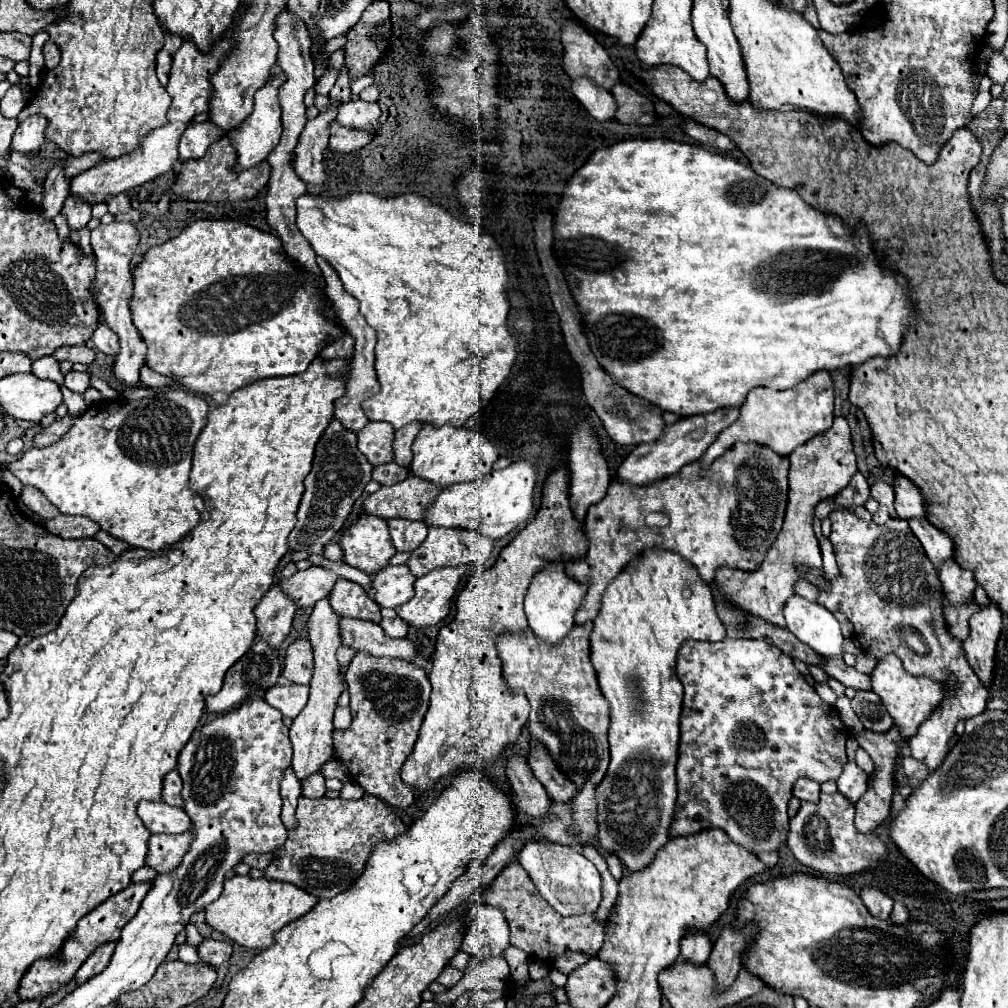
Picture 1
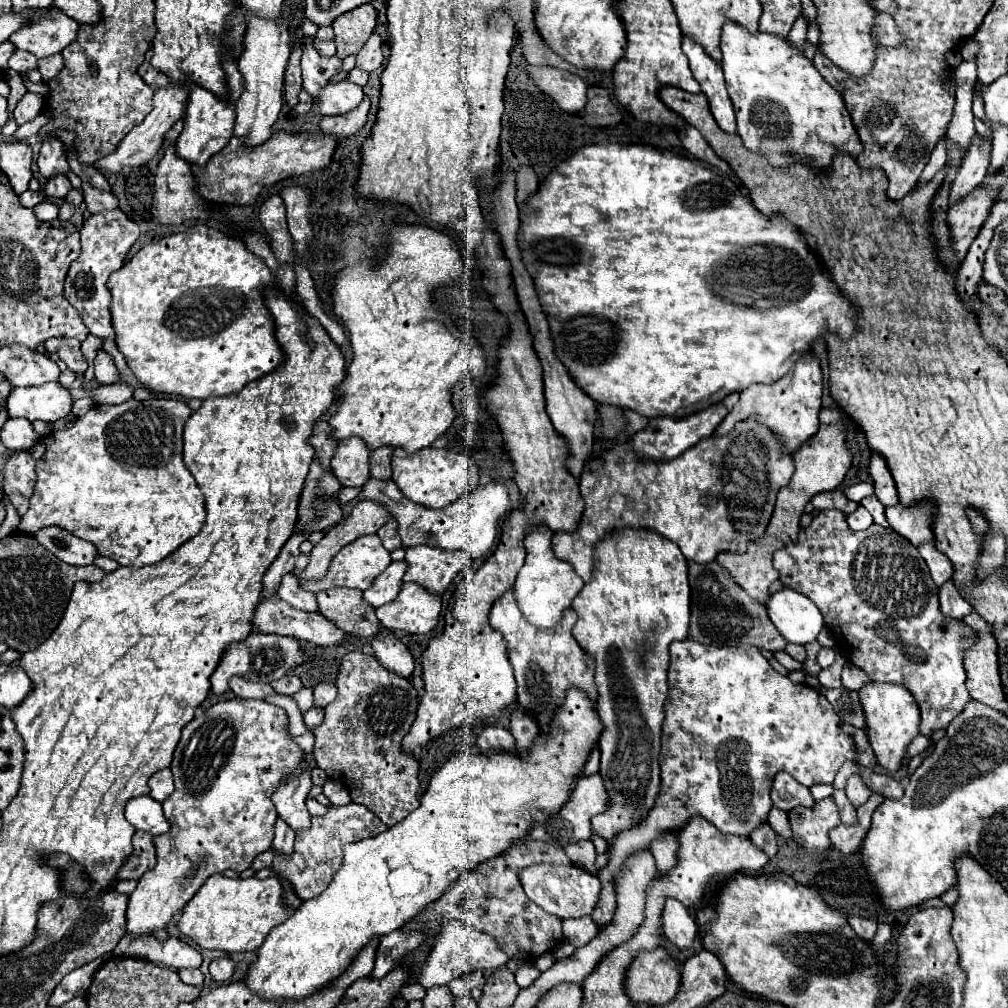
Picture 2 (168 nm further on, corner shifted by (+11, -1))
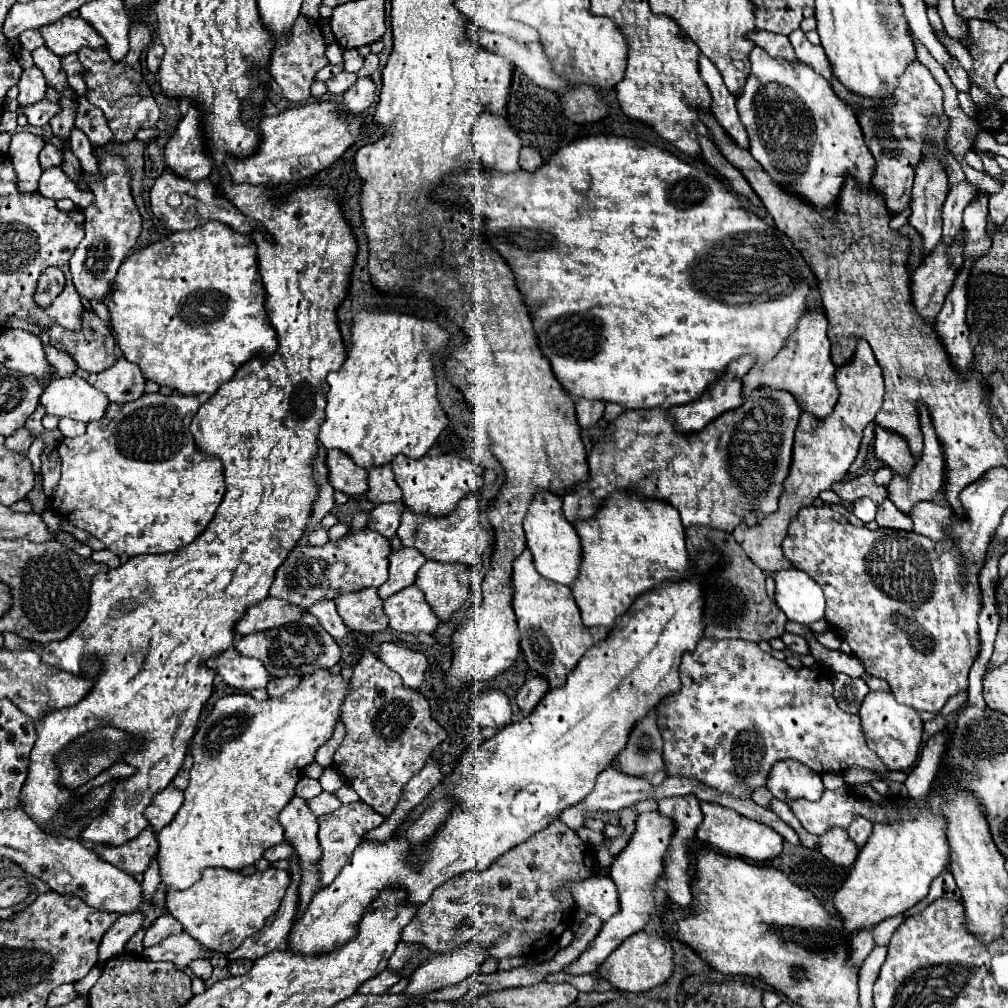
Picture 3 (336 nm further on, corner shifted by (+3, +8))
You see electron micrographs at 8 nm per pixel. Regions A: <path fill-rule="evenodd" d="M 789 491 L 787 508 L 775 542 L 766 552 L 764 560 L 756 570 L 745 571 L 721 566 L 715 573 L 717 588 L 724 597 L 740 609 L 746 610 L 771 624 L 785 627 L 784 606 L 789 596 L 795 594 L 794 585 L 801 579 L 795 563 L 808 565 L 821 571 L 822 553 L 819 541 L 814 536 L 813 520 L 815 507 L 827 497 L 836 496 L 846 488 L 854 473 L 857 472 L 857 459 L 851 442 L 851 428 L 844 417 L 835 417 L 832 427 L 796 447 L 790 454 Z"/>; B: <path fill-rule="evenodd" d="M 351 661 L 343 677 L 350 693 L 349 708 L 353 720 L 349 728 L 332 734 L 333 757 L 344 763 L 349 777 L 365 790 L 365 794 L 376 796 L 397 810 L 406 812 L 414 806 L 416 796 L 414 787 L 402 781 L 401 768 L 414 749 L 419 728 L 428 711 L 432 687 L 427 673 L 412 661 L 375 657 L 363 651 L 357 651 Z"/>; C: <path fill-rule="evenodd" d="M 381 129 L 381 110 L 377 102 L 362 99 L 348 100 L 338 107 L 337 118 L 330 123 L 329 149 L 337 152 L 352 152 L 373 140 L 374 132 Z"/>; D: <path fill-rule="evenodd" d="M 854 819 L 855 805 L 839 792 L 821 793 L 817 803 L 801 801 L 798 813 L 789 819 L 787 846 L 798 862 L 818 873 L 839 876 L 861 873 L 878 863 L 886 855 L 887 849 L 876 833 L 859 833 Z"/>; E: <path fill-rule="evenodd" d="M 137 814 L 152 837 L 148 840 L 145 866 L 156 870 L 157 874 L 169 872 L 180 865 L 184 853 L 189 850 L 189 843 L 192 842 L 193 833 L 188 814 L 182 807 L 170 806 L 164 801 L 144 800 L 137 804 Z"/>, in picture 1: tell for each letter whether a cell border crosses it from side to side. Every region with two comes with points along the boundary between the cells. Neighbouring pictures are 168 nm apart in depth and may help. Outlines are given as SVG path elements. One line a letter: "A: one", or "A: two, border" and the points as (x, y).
A: one
B: one
C: two, border (335, 120), (348, 127), (371, 128), (374, 131)
D: one
E: two, border (190, 829), (178, 834), (152, 836)

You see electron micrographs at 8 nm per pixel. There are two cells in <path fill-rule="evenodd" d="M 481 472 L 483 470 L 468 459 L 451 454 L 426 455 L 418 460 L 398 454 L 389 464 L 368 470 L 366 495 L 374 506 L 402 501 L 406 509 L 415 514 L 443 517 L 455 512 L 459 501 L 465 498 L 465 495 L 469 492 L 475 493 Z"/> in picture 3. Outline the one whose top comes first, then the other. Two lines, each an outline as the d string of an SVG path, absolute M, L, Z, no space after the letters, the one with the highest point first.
M443 453L437 456L426 455L418 460L398 454L390 464L406 509L412 510L415 514L432 517L443 517L455 512L459 501L465 498L465 495L469 492L475 493L483 472L468 459Z
M391 464L368 470L367 499L374 506L388 502L402 501L402 492L395 483Z

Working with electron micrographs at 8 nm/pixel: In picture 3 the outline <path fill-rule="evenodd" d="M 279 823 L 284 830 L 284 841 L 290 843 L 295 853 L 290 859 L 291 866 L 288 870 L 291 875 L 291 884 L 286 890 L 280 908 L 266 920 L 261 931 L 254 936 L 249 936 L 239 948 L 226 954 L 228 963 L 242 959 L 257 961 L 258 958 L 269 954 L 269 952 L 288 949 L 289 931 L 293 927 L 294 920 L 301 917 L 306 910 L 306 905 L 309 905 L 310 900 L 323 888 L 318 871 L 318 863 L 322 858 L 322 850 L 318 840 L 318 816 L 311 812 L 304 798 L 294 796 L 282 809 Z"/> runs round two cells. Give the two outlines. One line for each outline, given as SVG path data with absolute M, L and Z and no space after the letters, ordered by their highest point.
M294 796L286 804L285 808L282 809L281 815L279 816L279 823L284 830L284 841L290 843L294 849L294 853L299 859L299 866L301 867L301 883L298 886L298 918L305 912L306 905L309 905L310 900L323 888L320 880L320 872L318 871L318 863L322 858L322 850L318 840L318 816L315 816L311 812L304 798Z
M296 854L290 859L291 884L277 912L266 920L260 932L244 940L239 948L226 954L228 963L242 959L257 961L258 958L276 950L288 949L289 931L297 919L298 886L301 883L301 867Z

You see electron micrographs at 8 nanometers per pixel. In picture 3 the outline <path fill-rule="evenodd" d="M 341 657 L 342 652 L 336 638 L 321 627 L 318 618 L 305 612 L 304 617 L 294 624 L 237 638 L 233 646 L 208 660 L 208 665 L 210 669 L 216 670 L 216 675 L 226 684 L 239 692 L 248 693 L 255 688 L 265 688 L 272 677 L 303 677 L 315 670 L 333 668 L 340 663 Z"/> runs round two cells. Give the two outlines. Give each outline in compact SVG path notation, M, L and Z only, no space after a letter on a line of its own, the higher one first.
M306 612L304 617L294 624L237 638L235 648L243 656L261 660L265 670L274 678L292 675L303 677L315 670L333 668L340 663L342 657L336 638L321 627L318 618Z
M235 644L226 648L219 653L216 658L208 660L210 669L216 670L216 675L219 675L222 680L232 688L238 689L239 692L248 693L255 688L265 688L270 682L272 676L265 670L261 660L254 657L243 656L235 648Z

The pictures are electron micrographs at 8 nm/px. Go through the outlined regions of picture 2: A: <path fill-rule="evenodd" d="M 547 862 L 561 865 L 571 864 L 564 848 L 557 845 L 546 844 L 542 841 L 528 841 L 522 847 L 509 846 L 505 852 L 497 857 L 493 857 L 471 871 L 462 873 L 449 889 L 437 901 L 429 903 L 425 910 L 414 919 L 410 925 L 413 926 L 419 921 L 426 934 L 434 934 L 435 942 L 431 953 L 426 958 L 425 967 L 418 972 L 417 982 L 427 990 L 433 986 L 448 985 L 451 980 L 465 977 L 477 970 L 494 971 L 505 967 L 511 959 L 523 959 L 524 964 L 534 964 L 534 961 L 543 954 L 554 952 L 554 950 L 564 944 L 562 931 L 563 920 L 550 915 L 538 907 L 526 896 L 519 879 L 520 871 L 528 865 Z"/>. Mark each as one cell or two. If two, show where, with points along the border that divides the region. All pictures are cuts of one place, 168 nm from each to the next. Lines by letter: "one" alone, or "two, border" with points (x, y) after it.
A: two, border (435, 935), (447, 920), (459, 919), (472, 927), (486, 932), (510, 959)

